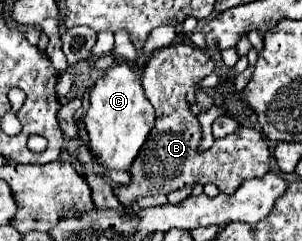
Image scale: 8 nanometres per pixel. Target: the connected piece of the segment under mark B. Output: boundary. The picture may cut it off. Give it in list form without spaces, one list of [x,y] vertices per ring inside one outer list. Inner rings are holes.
[[[185,42],[165,46],[149,56],[143,68],[143,88],[153,108],[159,108],[159,120],[147,136],[143,150],[139,150],[135,162],[131,164],[131,182],[113,188],[123,206],[131,208],[131,204],[141,196],[171,194],[193,184],[215,184],[223,194],[233,194],[243,180],[261,178],[265,172],[269,172],[271,148],[267,144],[267,138],[261,136],[261,132],[255,128],[239,126],[233,134],[217,138],[209,150],[199,150],[201,126],[199,118],[191,112],[187,92],[205,76],[209,76],[213,68],[213,58],[209,58],[197,46]]]

